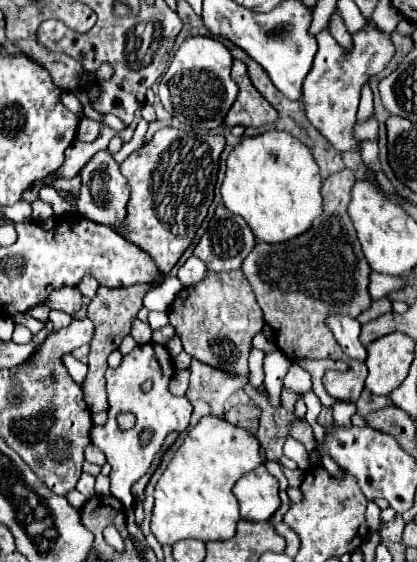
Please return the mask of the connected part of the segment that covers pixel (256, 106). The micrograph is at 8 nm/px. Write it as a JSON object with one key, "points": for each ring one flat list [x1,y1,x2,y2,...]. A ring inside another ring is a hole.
{"points":[[234,61,232,79,238,83,240,93,238,93,238,99,234,101,234,107,230,107,224,119,226,127,234,127,234,125,262,127,278,119,276,109,258,93,258,89,252,87,246,65,242,61]]}

